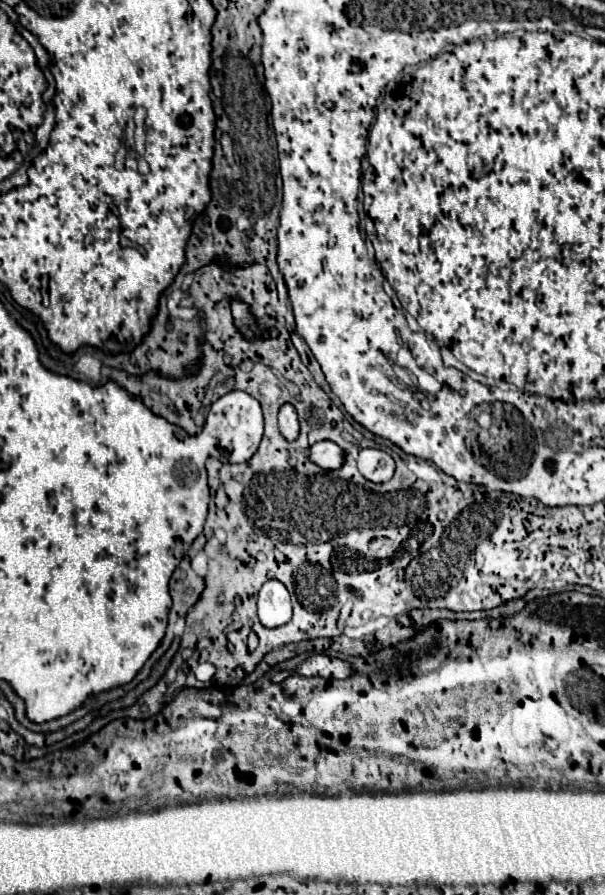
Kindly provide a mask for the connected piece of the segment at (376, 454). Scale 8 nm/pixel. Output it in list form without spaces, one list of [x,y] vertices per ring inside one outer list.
[[[359,450],[359,472],[371,482],[387,482],[393,476],[393,458],[381,450]]]

